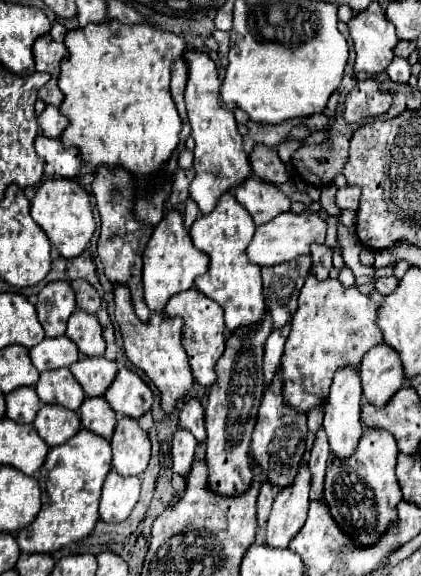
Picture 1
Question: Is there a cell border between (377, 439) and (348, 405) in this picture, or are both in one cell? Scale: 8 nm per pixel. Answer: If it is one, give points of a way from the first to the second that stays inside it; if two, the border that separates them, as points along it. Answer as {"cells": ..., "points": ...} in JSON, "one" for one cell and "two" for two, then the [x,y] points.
{"cells":"two","points":[[333,458],[347,459],[349,456],[352,456],[353,452],[355,451],[355,448],[357,447],[359,438],[361,438],[362,436],[364,427]]}

